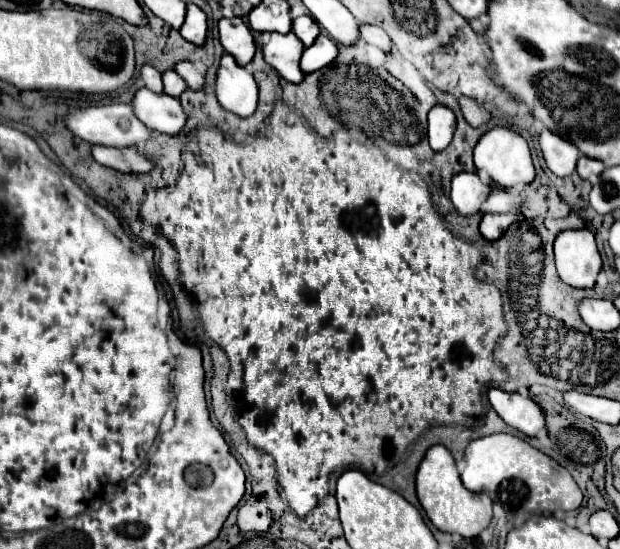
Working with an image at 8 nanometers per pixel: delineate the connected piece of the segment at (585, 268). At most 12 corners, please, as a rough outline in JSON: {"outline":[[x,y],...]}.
{"outline":[[589,229],[555,239],[559,277],[593,287],[601,255]]}

